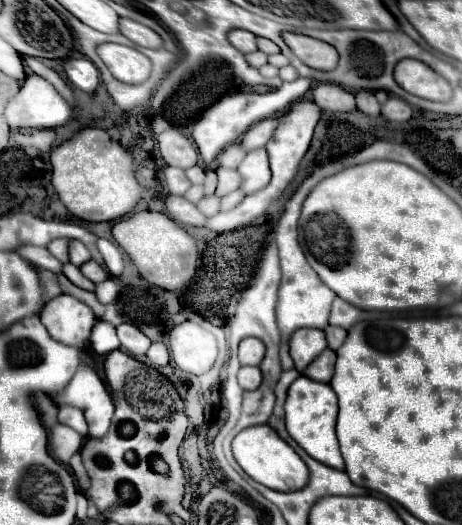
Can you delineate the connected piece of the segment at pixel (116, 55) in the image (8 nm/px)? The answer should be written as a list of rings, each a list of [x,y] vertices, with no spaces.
[[[100,44],[98,56],[108,66],[112,76],[124,84],[142,84],[152,72],[152,62],[136,48],[120,44]]]

